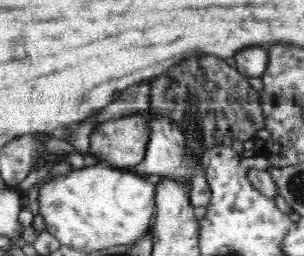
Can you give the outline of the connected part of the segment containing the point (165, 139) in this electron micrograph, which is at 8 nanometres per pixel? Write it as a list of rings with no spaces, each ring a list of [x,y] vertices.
[[[143,114],[146,122],[150,124],[149,146],[143,161],[130,168],[136,174],[159,175],[163,178],[173,178],[175,182],[183,182],[191,194],[191,205],[206,207],[211,199],[210,184],[206,180],[206,170],[202,166],[201,156],[194,155],[193,148],[189,146],[185,133],[177,125],[172,125],[167,118],[153,118],[151,114]]]

